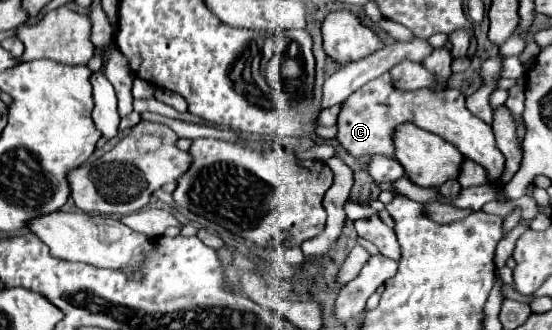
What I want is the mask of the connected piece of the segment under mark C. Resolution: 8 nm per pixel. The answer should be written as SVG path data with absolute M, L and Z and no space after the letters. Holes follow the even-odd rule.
M389 72L381 74L379 78L371 80L365 86L361 86L361 90L353 92L343 102L339 116L337 116L337 128L339 128L337 140L353 158L375 156L375 154L395 158L393 132L403 122L413 122L415 126L429 130L433 134L439 134L441 138L453 142L461 150L463 156L485 166L491 182L497 180L497 176L501 174L501 170L505 166L505 158L495 146L495 136L493 136L491 126L481 122L477 116L473 116L465 108L465 96L459 90L445 88L445 90L433 92L429 88L421 88L421 90L413 90L413 92L405 92L405 90L401 92L399 88L393 88ZM435 116L445 116L445 124L423 124Z

